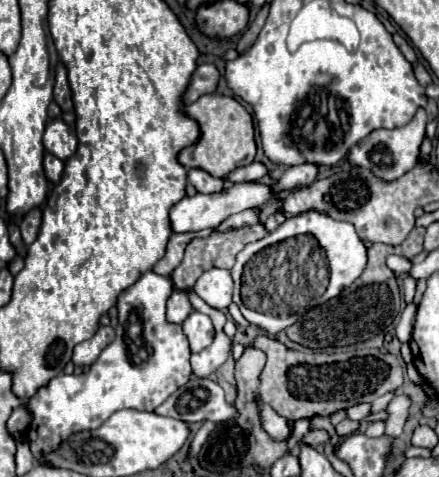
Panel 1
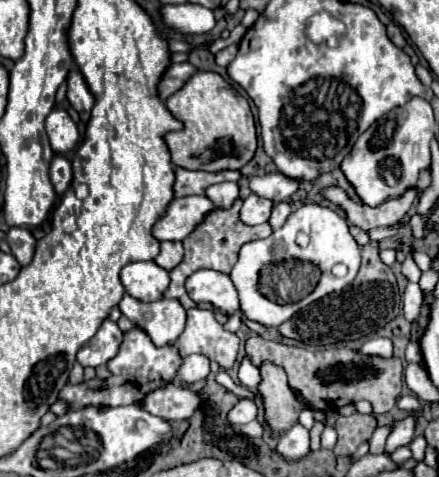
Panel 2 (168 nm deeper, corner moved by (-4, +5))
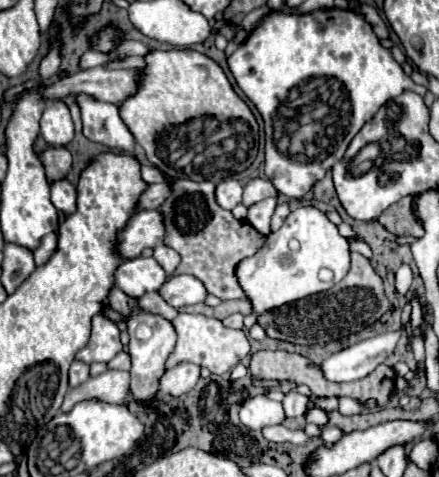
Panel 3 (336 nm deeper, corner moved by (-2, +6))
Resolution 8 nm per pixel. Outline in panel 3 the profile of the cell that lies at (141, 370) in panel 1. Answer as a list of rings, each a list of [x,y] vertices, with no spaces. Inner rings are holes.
[[[134,257],[122,263],[116,273],[116,287],[120,287],[130,297],[142,297],[146,291],[156,291],[166,281],[164,269],[154,261],[154,257]]]

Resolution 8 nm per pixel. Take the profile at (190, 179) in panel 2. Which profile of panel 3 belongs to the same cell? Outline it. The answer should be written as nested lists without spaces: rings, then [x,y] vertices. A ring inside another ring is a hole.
[[[162,181],[156,185],[150,185],[146,193],[142,193],[138,209],[158,209],[168,197],[172,195],[172,181]]]

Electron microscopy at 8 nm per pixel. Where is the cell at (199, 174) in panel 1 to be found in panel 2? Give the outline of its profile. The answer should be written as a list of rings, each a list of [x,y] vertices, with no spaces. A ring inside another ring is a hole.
[[[222,182],[212,184],[206,190],[206,196],[214,202],[216,208],[230,208],[238,198],[238,184],[236,182]]]

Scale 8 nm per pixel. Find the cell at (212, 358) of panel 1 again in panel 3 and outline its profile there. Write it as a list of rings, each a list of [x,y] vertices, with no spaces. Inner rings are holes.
[[[178,363],[178,367],[168,369],[160,379],[160,389],[164,395],[180,397],[182,393],[188,393],[194,389],[194,385],[200,379],[200,365],[196,363]]]

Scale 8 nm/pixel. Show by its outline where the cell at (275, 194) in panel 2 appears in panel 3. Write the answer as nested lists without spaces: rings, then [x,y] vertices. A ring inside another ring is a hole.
[[[256,177],[256,179],[250,179],[248,185],[244,187],[244,201],[242,203],[246,207],[250,207],[252,203],[258,203],[266,197],[278,197],[278,191],[270,179],[258,179]]]

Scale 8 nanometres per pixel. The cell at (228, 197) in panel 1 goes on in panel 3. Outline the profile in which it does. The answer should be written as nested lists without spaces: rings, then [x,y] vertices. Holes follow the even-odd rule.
[[[158,209],[138,211],[130,217],[130,225],[122,233],[118,233],[118,249],[124,259],[134,259],[146,247],[156,247],[164,241],[166,227],[164,215]]]

